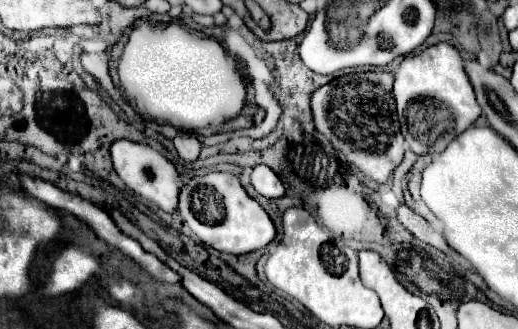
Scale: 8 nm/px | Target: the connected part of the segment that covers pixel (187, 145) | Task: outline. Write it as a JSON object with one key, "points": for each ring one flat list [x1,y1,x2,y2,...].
{"points":[[179,134,179,136,173,138,173,142,175,142,175,150,177,150,181,160,193,162,193,160,199,158,201,144,199,144,199,140,193,134]]}

